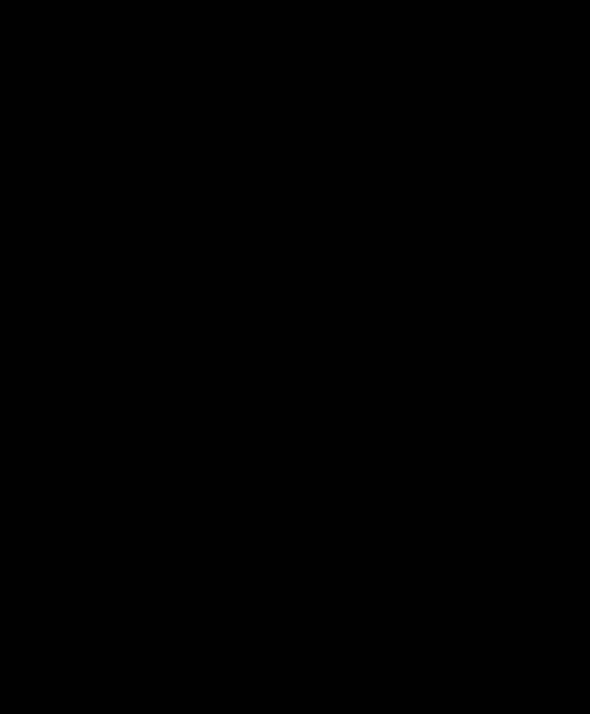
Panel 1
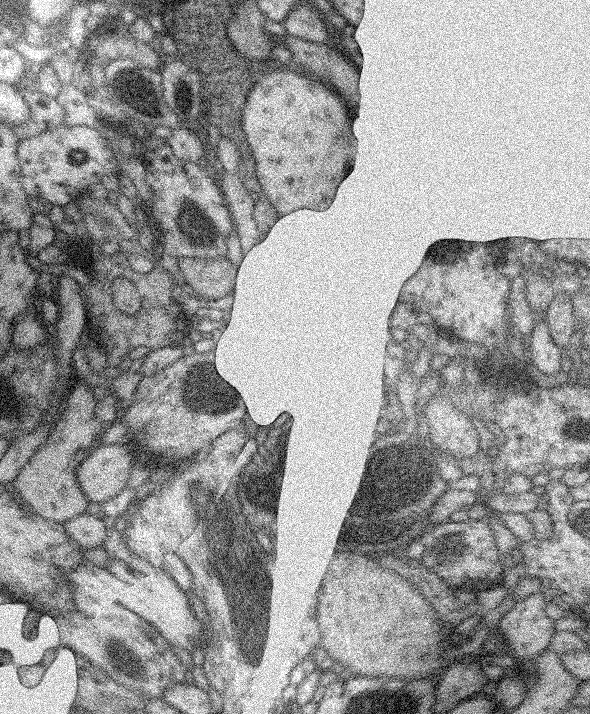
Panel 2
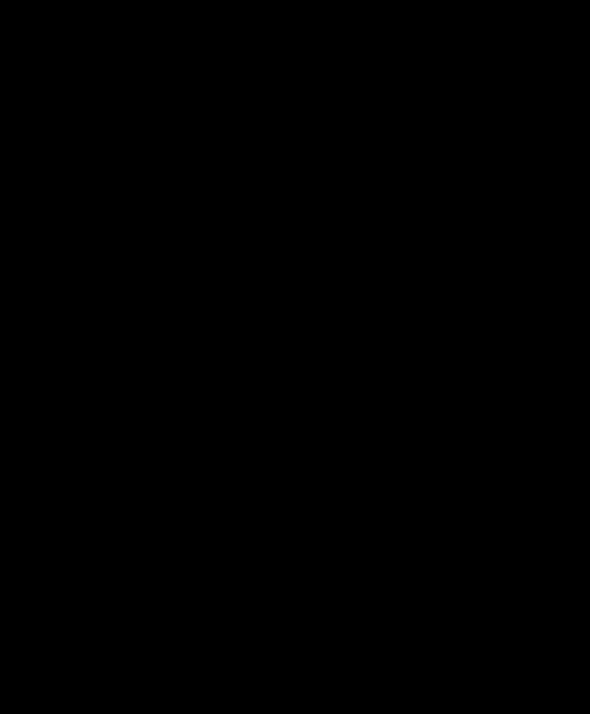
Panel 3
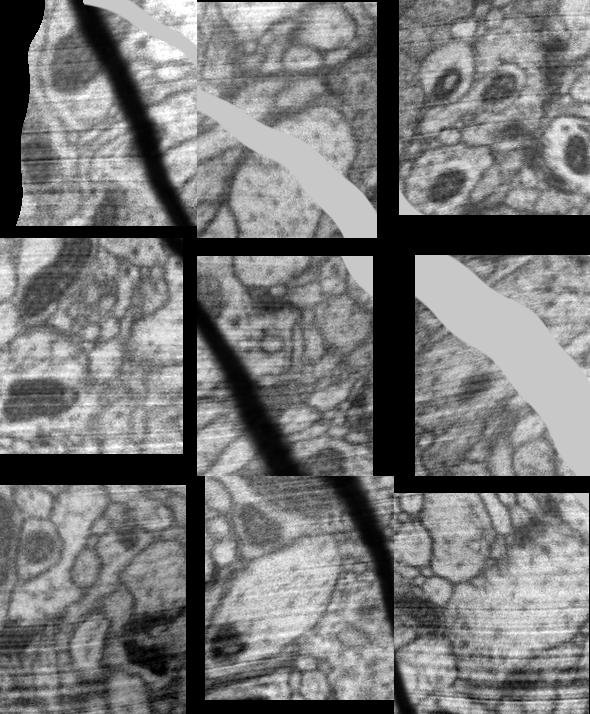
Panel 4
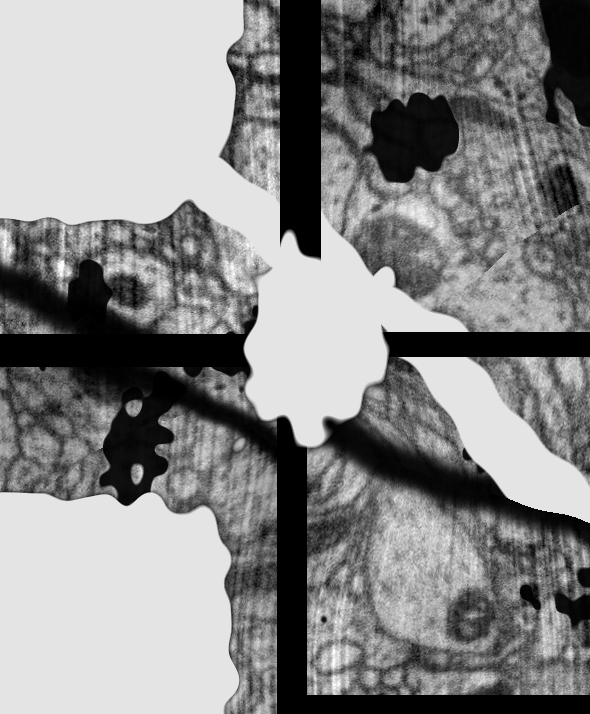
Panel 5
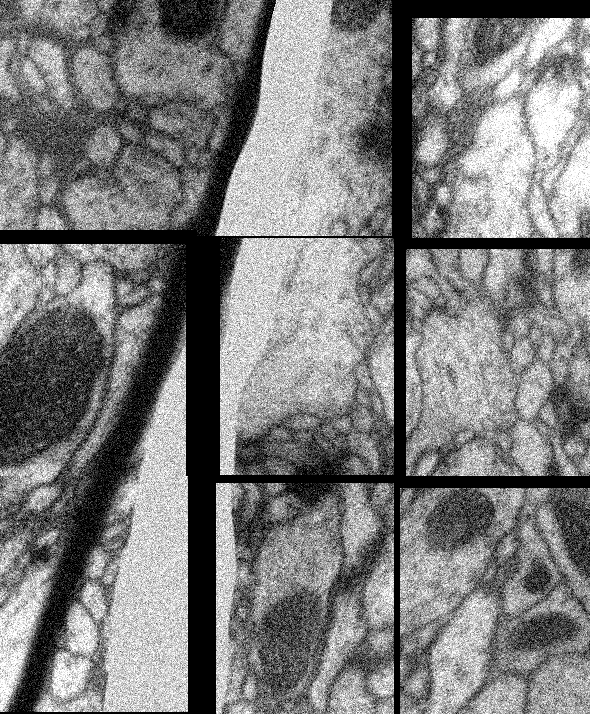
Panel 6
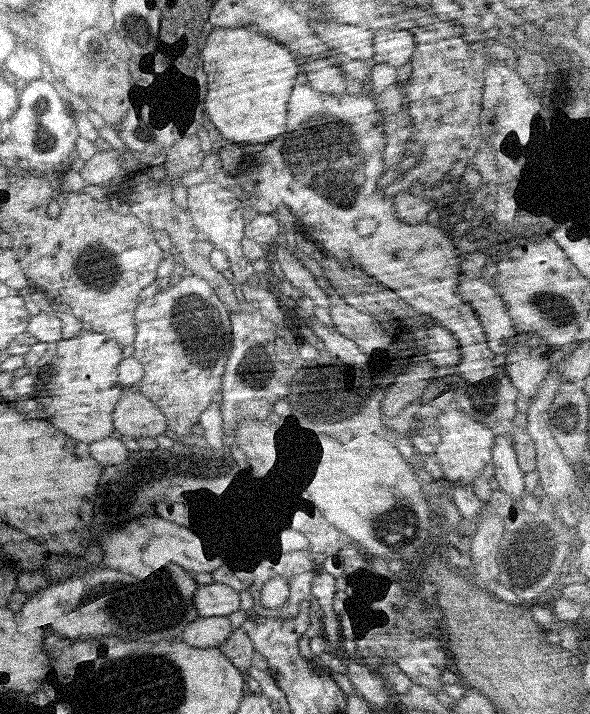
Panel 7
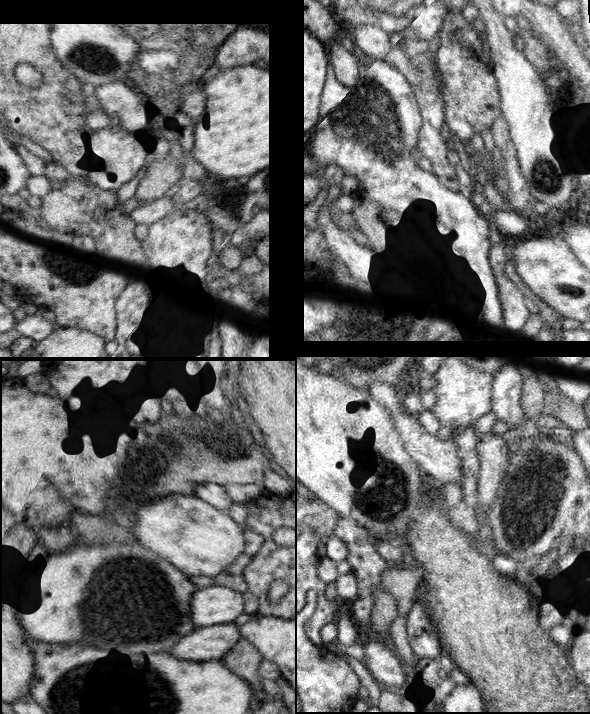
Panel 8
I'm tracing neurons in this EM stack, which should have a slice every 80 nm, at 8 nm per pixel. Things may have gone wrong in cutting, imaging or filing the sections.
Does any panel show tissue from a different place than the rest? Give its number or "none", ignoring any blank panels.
6

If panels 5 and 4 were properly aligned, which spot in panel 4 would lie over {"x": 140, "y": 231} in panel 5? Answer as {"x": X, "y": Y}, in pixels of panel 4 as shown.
{"x": 432, "y": 134}

